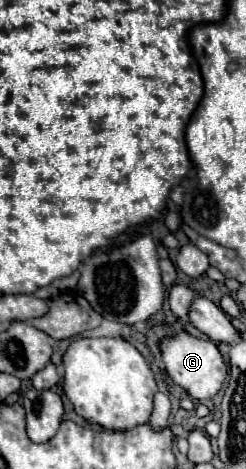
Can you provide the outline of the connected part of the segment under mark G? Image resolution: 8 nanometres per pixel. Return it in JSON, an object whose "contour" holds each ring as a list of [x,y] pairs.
{"contour":[[[177,331],[175,335],[163,337],[159,341],[159,351],[161,351],[161,361],[165,365],[165,373],[167,373],[169,381],[183,387],[191,397],[203,401],[203,399],[211,399],[219,393],[219,389],[227,377],[227,367],[225,367],[223,355],[219,353],[219,349],[213,341],[193,337],[187,331]]]}

